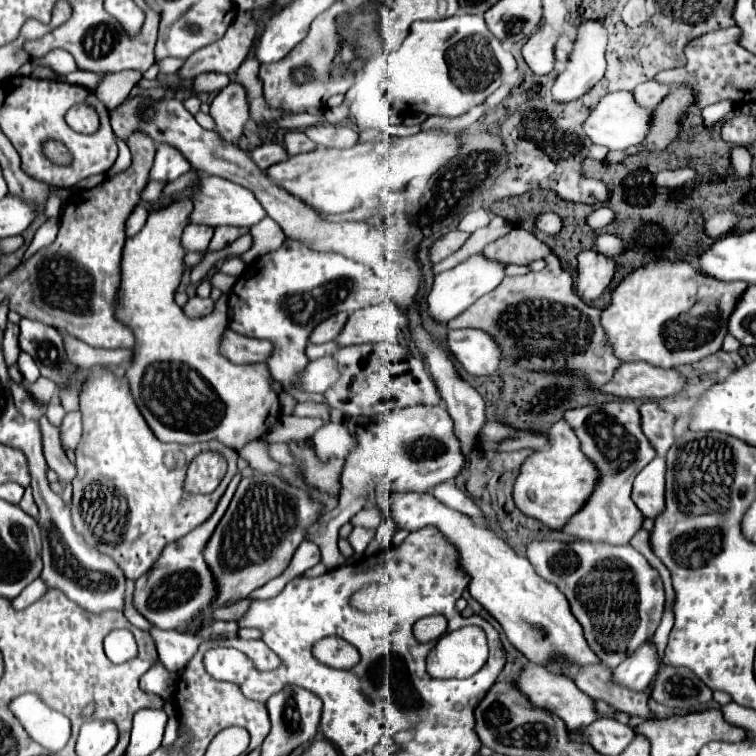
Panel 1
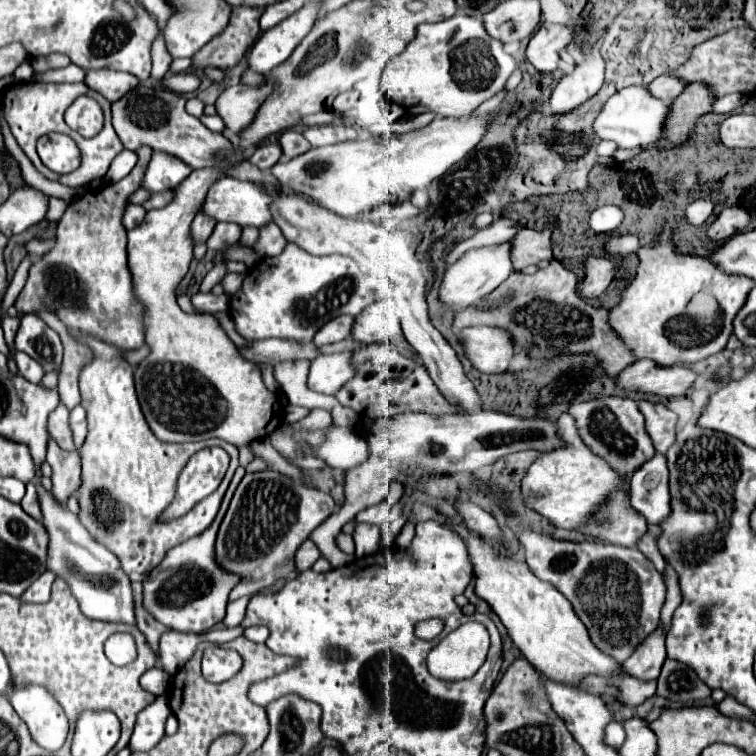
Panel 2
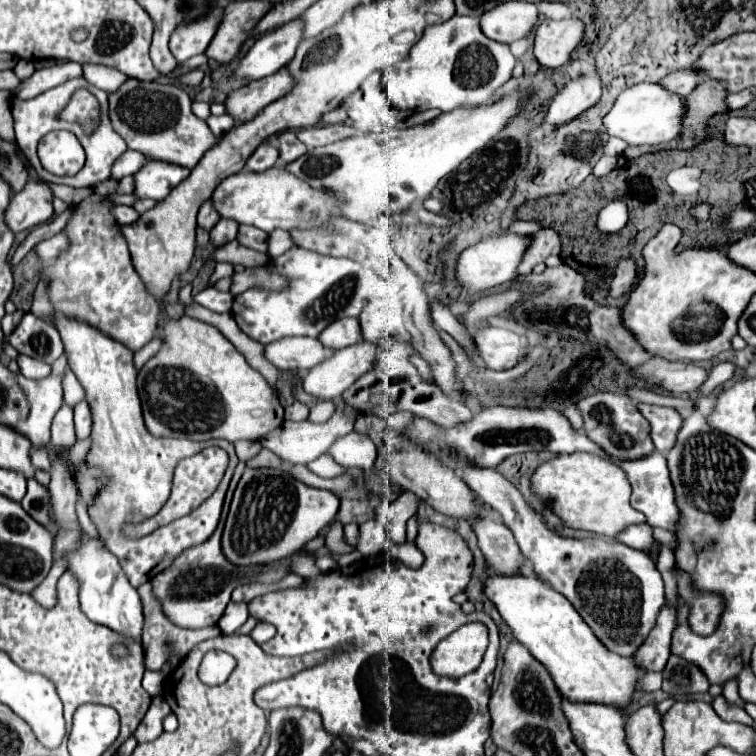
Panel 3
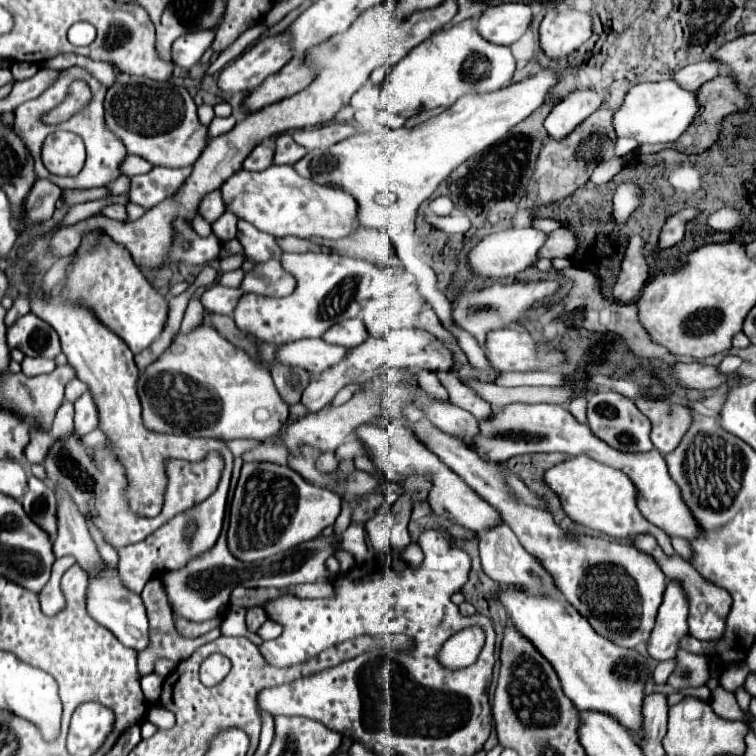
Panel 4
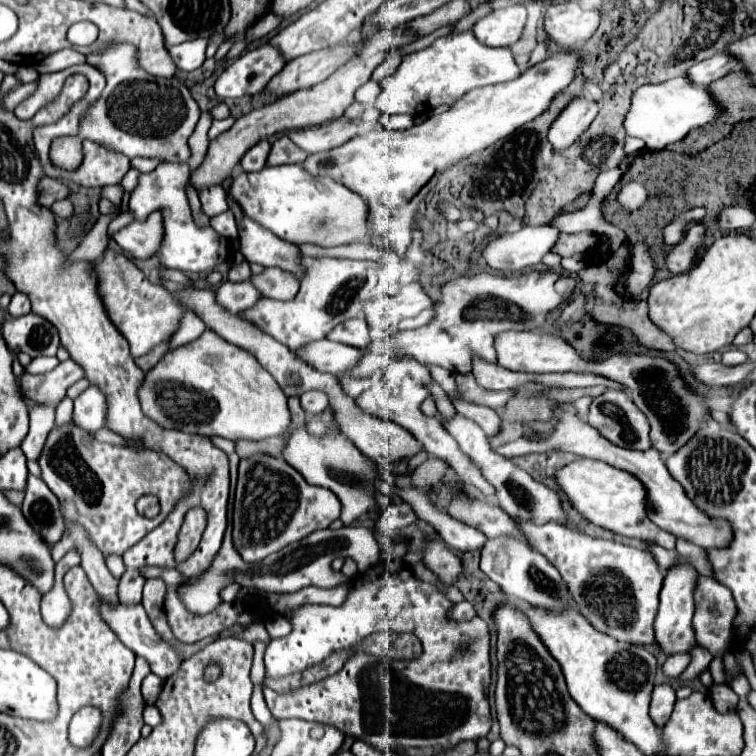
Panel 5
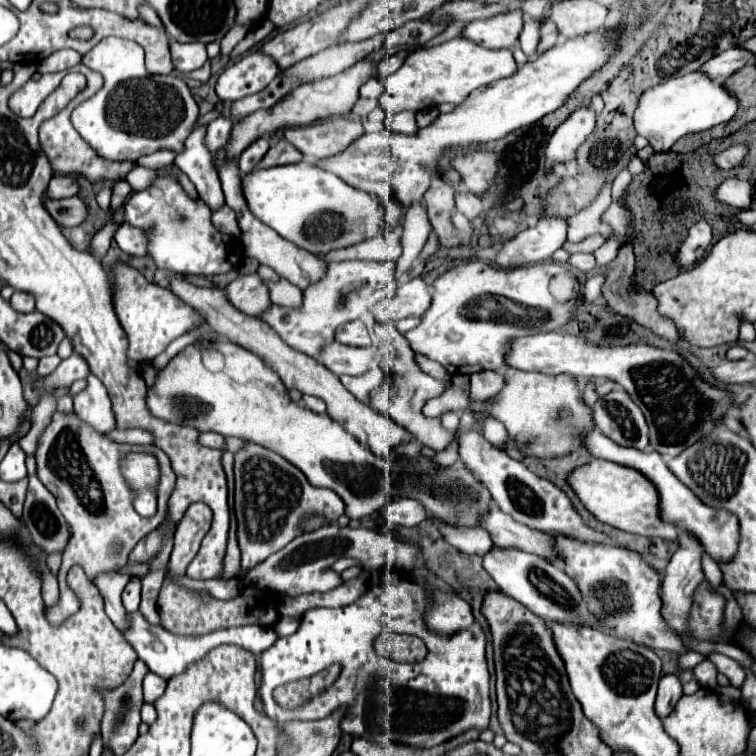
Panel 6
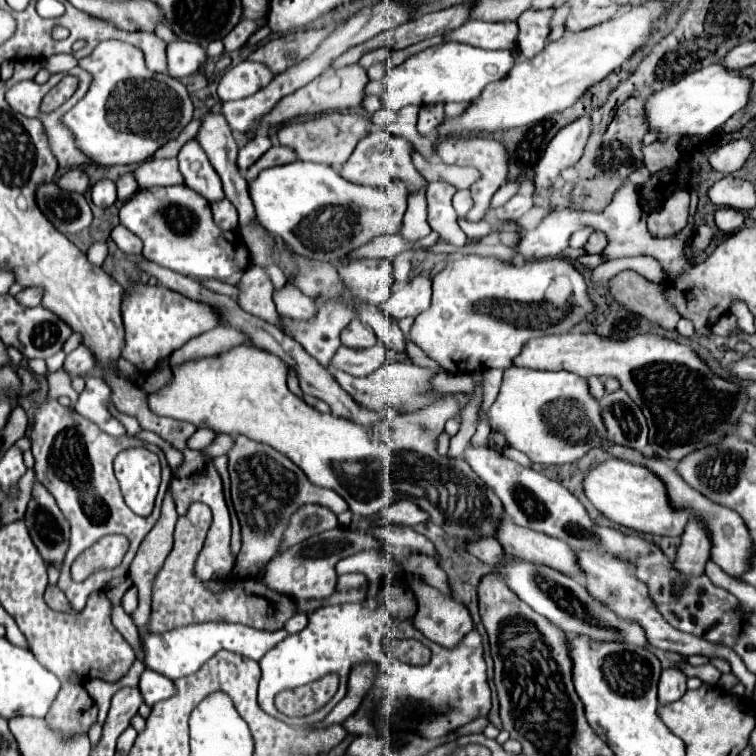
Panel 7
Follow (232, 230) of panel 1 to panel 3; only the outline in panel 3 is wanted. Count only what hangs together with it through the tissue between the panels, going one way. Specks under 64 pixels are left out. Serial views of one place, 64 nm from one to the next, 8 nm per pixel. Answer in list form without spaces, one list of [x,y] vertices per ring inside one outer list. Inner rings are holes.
[[[220,220],[212,230],[210,230],[210,242],[212,246],[220,248],[228,242],[232,242],[238,236],[238,224],[234,220]]]

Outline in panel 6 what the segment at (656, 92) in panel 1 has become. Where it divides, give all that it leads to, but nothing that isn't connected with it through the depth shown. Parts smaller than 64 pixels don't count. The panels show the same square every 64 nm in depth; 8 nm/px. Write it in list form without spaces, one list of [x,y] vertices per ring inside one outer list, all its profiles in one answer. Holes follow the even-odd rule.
[[[732,48],[732,50],[716,54],[716,58],[710,58],[710,62],[700,66],[698,72],[708,74],[710,78],[722,78],[724,80],[724,78],[732,76],[740,66],[746,66],[746,64],[752,64],[752,62],[754,62],[754,58],[748,56],[748,52]]]

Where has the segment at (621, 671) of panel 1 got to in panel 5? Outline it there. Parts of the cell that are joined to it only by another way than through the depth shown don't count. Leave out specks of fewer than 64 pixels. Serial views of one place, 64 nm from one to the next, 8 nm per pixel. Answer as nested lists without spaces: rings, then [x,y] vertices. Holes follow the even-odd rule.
[[[684,560],[670,568],[664,578],[664,586],[660,592],[660,610],[656,616],[656,644],[666,652],[666,654],[676,654],[676,652],[688,652],[696,646],[694,630],[692,630],[692,614],[694,614],[694,586],[696,586],[698,572],[686,564]]]

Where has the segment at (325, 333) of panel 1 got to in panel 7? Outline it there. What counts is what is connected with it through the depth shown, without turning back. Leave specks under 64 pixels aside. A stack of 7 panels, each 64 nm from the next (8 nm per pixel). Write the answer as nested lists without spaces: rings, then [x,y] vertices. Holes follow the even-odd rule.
[[[352,320],[340,334],[340,342],[348,348],[370,348],[376,344],[376,336],[360,320]]]

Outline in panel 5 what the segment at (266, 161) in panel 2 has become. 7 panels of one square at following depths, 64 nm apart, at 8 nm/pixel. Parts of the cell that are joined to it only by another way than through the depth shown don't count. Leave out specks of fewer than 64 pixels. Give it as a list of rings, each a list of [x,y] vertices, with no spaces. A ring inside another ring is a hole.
[[[268,140],[258,142],[254,148],[250,148],[250,150],[244,154],[244,158],[242,158],[242,162],[240,162],[242,170],[246,170],[246,172],[262,170],[262,168],[266,166],[268,154],[270,154],[270,142],[268,142]]]

